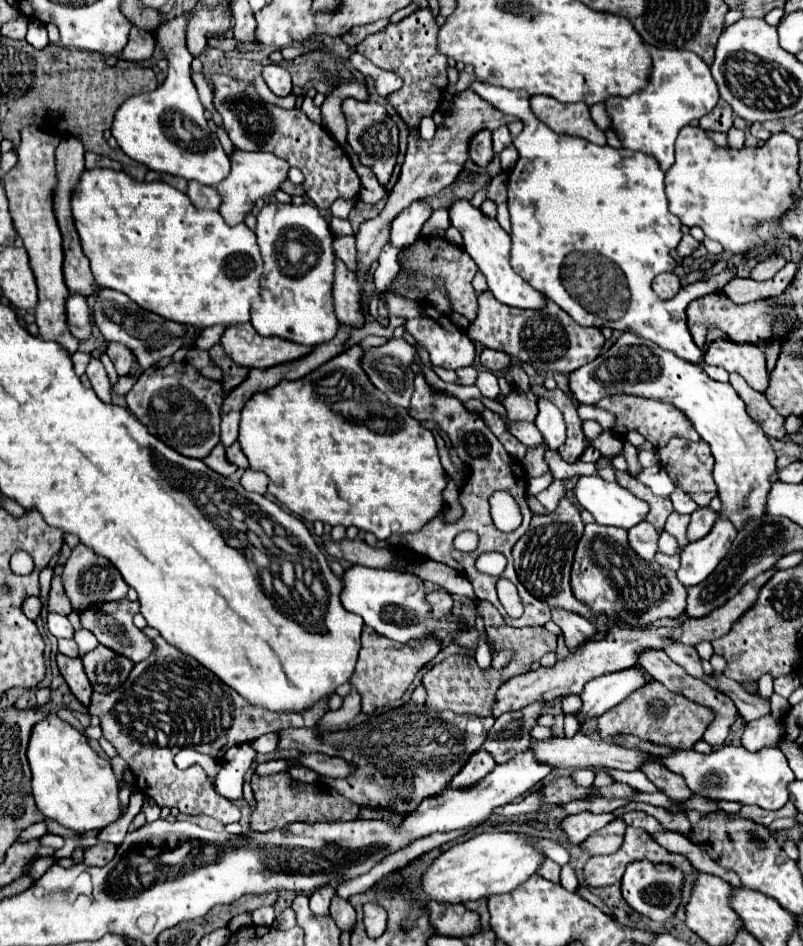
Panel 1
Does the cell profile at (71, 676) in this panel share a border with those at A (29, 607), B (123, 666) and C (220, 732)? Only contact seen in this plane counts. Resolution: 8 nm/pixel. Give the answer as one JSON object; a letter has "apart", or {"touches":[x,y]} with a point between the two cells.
{"A":"apart","B":{"touches":[86,674]},"C":{"touches":[90,698]}}

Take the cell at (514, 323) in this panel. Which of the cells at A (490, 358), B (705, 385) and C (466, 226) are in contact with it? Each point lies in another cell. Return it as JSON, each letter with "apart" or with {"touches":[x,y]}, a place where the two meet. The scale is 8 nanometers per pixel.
{"A":{"touches":[498,350]},"B":{"touches":[584,364]},"C":{"touches":[514,306]}}

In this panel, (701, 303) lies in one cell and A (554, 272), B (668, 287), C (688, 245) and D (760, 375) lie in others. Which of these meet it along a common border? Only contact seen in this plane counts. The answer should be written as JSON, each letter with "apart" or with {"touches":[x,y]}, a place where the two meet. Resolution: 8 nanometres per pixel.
{"A":{"touches":[686,320]},"B":"apart","C":"apart","D":{"touches":[739,341]}}

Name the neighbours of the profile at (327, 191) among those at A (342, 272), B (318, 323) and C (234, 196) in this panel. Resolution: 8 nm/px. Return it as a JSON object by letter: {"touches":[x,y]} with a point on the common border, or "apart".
{"A":"apart","B":{"touches":[316,206]},"C":{"touches":[264,151]}}

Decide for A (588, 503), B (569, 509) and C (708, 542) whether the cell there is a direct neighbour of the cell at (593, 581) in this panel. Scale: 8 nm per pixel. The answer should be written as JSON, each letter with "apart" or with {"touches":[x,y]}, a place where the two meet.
{"A":{"touches":[611,525]},"B":{"touches":[570,576]},"C":{"touches":[680,581]}}

